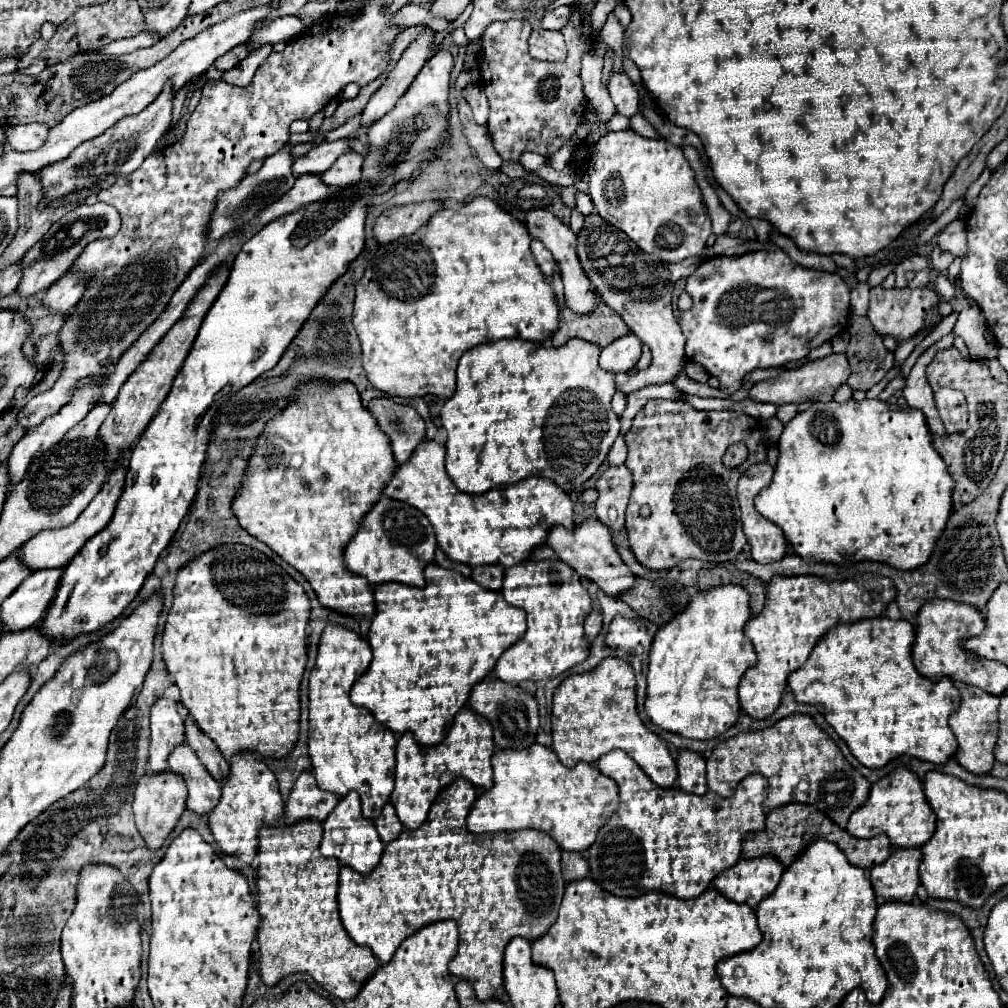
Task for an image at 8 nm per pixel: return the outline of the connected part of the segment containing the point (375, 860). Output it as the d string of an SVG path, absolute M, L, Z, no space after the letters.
M349 792L345 798L339 800L335 812L331 812L331 816L323 822L323 828L325 828L323 844L321 844L323 856L337 858L343 866L349 866L349 868L353 868L355 872L361 872L361 874L369 874L379 864L385 844L375 830L375 822L363 818L361 802L359 802L357 792Z

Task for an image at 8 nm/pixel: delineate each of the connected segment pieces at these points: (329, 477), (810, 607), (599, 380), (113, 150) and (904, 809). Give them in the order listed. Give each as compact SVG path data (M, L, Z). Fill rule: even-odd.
M307 384L299 398L289 402L279 416L269 420L263 436L259 438L251 468L247 470L243 488L233 504L235 518L243 530L265 542L285 562L299 570L313 586L325 608L337 610L345 616L373 618L373 586L357 574L347 574L343 550L355 536L363 516L381 498L383 488L393 478L395 470L397 462L393 458L391 440L379 428L369 410L363 408L353 384L339 384L339 388L327 388L327 384ZM263 458L279 458L279 464L271 466L269 460Z
M859 574L843 582L825 582L817 576L775 576L767 584L763 612L751 618L745 628L745 636L755 646L757 664L745 672L739 684L743 712L757 720L769 718L781 704L789 674L803 668L811 650L831 628L839 626L839 622L853 624L881 616L887 604L895 600L895 594L895 584L879 574Z
M497 340L497 342L475 346L467 354L463 354L459 360L459 368L457 368L457 392L453 394L453 398L449 398L445 402L445 406L441 410L441 424L447 430L445 466L447 466L447 474L451 476L451 480L459 488L459 492L467 492L467 494L475 496L475 494L489 492L491 488L501 486L501 484L503 486L515 484L527 476L547 478L547 480L559 484L559 488L565 492L579 490L583 486L583 482L587 482L597 472L597 468L603 464L609 448L613 446L615 438L619 436L619 416L611 408L611 398L615 394L615 382L613 382L615 376L599 366L599 354L601 354L601 348L597 344L587 344L583 340L569 340L563 348L553 348L549 344L539 346L539 344L523 342L523 340Z
M167 80L167 84L163 86L163 92L137 116L127 116L123 120L119 120L115 126L111 126L107 132L103 132L101 136L83 142L79 148L75 148L75 152L59 162L59 164L51 164L51 168L43 168L43 172L39 172L41 184L43 184L43 196L45 198L63 198L73 190L103 190L109 188L119 172L131 174L135 172L141 162L153 152L157 140L171 128L173 122L173 98L175 92L171 88L171 80Z
M897 768L889 776L881 778L871 788L871 796L863 808L851 814L847 832L855 838L873 838L877 834L887 834L893 846L899 848L921 848L931 840L935 832L935 812L931 810L919 776L907 768Z

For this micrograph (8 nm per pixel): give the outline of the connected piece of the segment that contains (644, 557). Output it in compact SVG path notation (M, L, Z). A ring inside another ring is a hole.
M657 400L661 404L661 414L639 412L633 420L633 428L625 434L629 456L625 466L633 474L633 492L627 506L625 530L629 534L631 550L637 562L651 570L675 568L685 558L699 558L713 564L733 562L737 554L745 548L747 536L743 534L741 510L737 502L737 480L751 466L767 460L767 444L763 444L763 434L758 421L743 413L732 410L695 410L687 402ZM735 442L747 442L749 458L743 466L727 470L721 462L725 450ZM641 506L651 508L651 516L643 518L639 514Z

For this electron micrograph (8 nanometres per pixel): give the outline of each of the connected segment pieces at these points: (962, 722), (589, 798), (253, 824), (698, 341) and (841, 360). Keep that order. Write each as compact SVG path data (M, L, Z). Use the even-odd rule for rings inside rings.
M961 686L959 710L955 714L951 714L951 718L949 718L949 726L951 726L951 730L953 730L953 734L957 736L957 742L959 742L959 750L955 754L957 762L965 770L979 774L979 776L989 774L991 768L993 768L993 762L995 762L993 748L997 744L997 738L999 738L997 708L999 708L999 698L995 698L995 696L991 698L985 692L979 692L979 688L973 688L973 694L971 694L971 688Z
M533 744L523 752L501 750L491 762L495 786L485 790L473 806L467 818L471 834L483 836L533 828L549 834L561 850L583 852L595 842L597 832L619 806L617 784L603 776L597 766L577 764L575 768L565 768L557 754L541 744Z
M243 752L237 754L235 760L231 760L231 776L223 782L223 796L217 808L209 814L209 828L223 850L223 854L237 856L245 864L253 862L253 856L257 854L259 846L259 830L261 826L277 826L283 818L283 798L279 794L279 784L275 774L267 768L267 764L261 764L255 754Z
M769 244L761 250L747 252L737 258L711 258L705 260L689 278L687 288L693 298L693 306L681 312L681 328L687 336L687 358L707 368L711 376L717 376L721 390L733 394L741 388L743 376L757 368L779 368L787 362L803 360L809 350L829 342L835 334L847 328L849 320L849 288L839 274L807 270L795 264L779 246ZM739 308L743 308L743 322Z
M829 354L825 358L807 362L795 370L785 370L777 378L757 382L751 390L749 396L761 402L771 402L771 404L803 404L803 402L829 402L833 400L835 392L839 386L843 386L849 378L849 364L845 354Z

